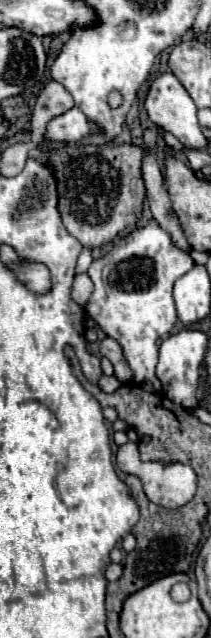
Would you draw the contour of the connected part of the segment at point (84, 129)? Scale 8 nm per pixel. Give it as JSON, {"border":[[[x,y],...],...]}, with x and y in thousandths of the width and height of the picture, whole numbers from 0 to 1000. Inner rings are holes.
{"border":[[[332,169],[294,182],[237,188],[218,216],[237,216],[246,223],[275,223],[275,226],[332,226],[332,223],[389,219],[398,213],[445,213],[474,207],[483,207],[483,197],[436,191],[370,169]]]}

